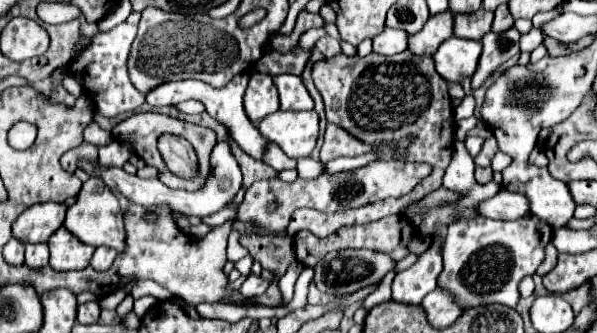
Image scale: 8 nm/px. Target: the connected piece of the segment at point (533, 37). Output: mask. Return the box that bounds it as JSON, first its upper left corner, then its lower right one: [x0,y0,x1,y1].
[521,28,544,52]

